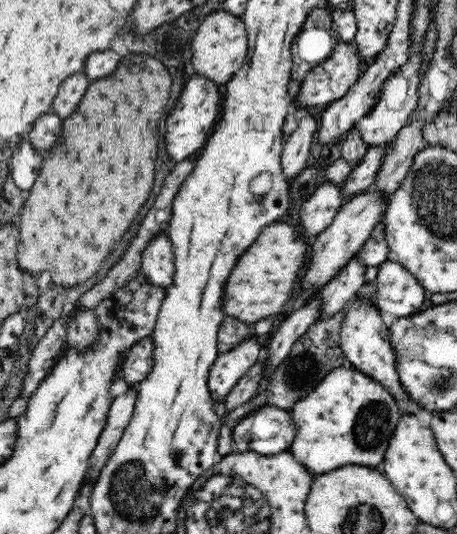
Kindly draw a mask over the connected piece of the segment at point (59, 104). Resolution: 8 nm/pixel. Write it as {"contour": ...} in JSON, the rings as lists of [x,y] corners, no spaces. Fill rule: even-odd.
{"contour":[[[83,71],[67,76],[59,85],[53,100],[52,112],[62,119],[71,116],[77,110],[89,82],[91,82],[90,78]]]}

